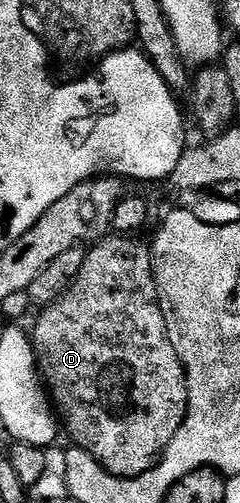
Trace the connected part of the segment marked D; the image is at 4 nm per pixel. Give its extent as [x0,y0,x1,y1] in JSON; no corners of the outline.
[30,235,188,477]

